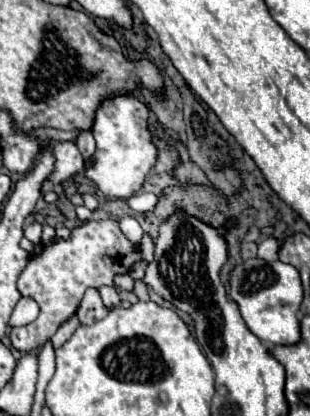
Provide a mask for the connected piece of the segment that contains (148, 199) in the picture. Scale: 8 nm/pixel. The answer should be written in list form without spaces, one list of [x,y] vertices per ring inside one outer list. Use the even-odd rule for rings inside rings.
[[[135,194],[127,200],[127,204],[135,212],[147,212],[147,210],[155,208],[157,200],[159,200],[159,196],[155,196],[155,194]]]

